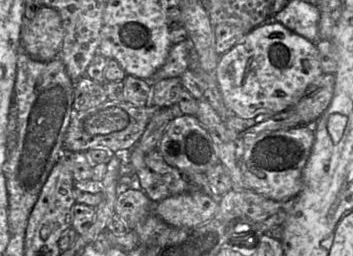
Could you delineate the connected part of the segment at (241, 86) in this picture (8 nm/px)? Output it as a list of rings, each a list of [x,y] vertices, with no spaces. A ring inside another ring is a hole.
[[[270,20],[220,56],[216,77],[227,108],[244,119],[293,107],[323,71],[316,44]]]

